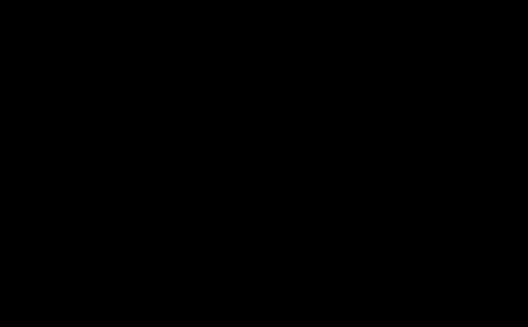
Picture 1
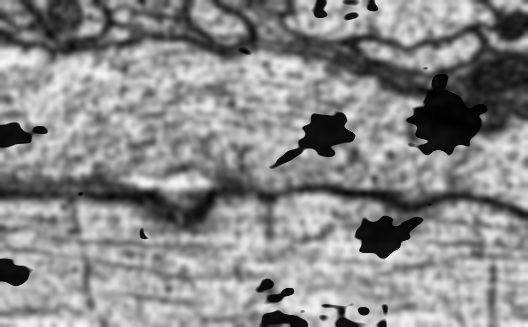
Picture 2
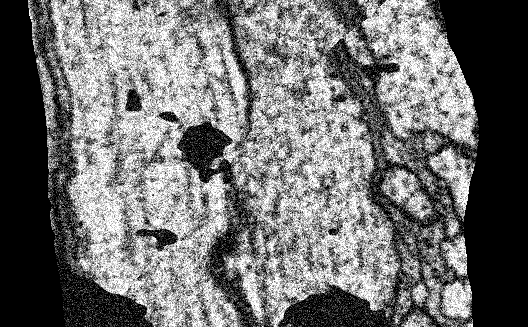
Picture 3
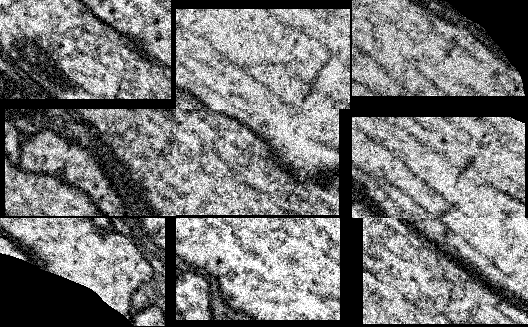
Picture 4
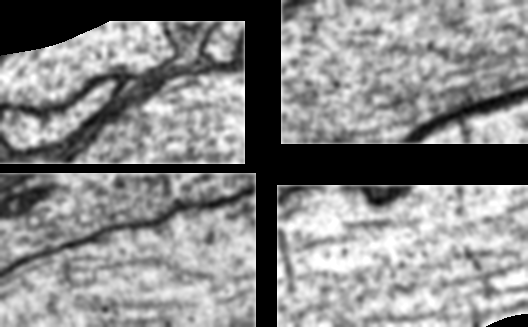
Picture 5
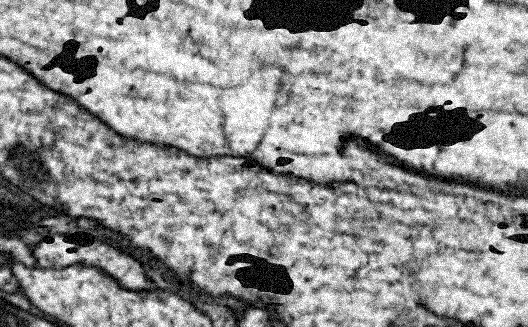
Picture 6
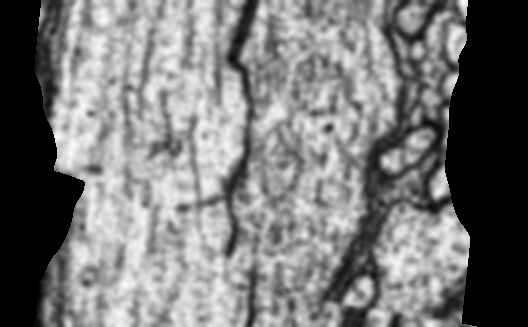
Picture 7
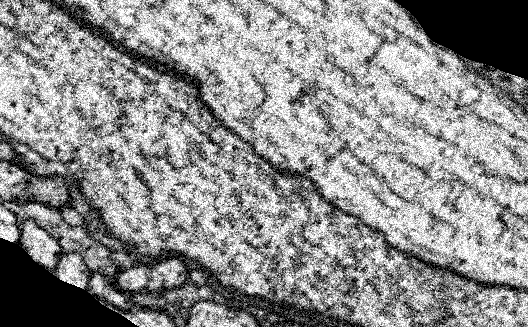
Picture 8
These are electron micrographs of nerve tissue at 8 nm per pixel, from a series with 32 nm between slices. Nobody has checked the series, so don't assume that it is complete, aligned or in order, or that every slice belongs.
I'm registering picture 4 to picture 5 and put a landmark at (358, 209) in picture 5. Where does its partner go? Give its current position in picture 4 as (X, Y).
(329, 163)

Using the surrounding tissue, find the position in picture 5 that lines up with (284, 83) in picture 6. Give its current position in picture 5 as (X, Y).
(294, 278)

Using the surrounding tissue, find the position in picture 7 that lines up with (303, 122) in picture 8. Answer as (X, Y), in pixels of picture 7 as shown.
(193, 161)

